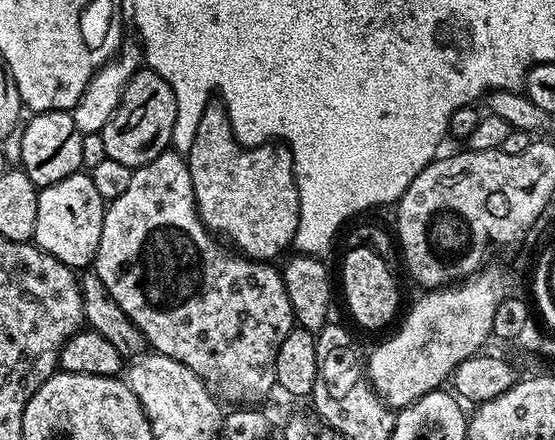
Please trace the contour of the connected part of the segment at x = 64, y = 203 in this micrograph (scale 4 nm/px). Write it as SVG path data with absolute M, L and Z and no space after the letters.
M83 171L62 178L62 182L54 182L50 186L39 189L36 233L34 235L36 247L48 252L54 259L62 262L68 268L73 270L87 269L96 259L98 242L102 238L105 207L106 202L102 198L102 194L98 194L91 175L85 174Z

